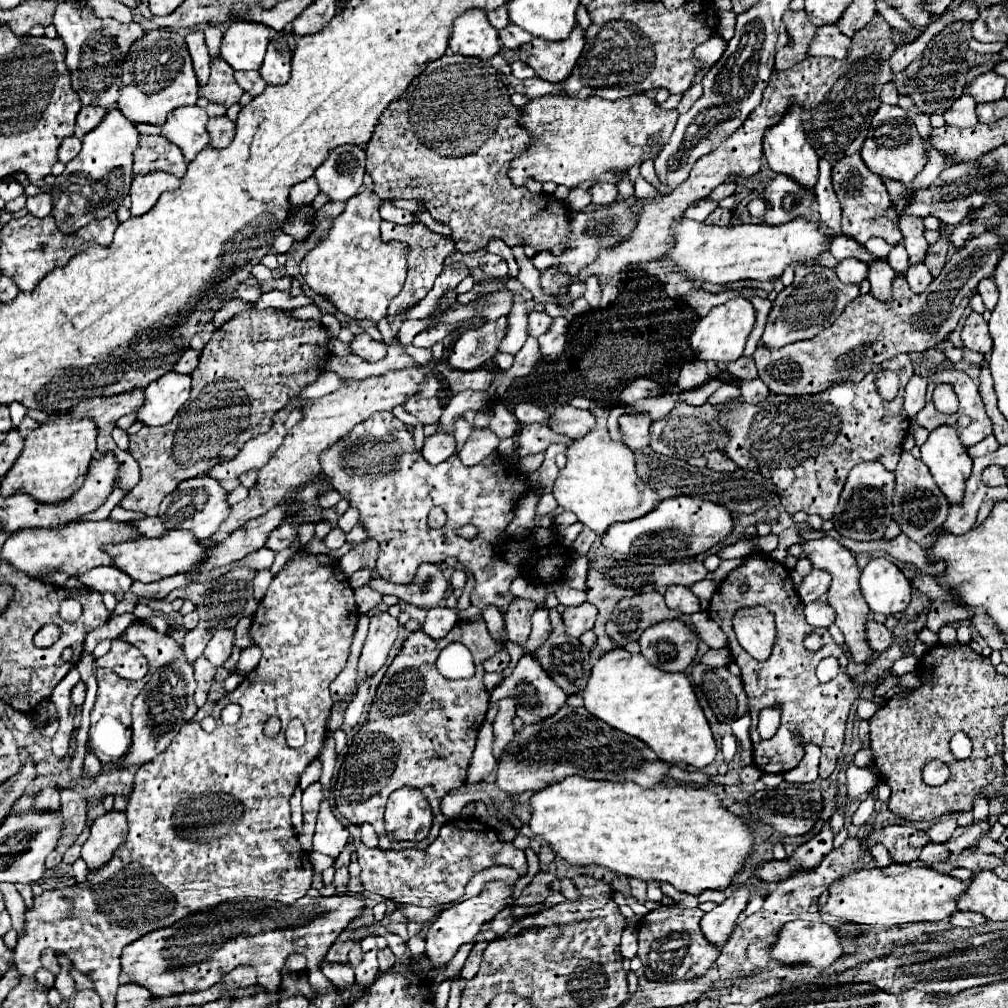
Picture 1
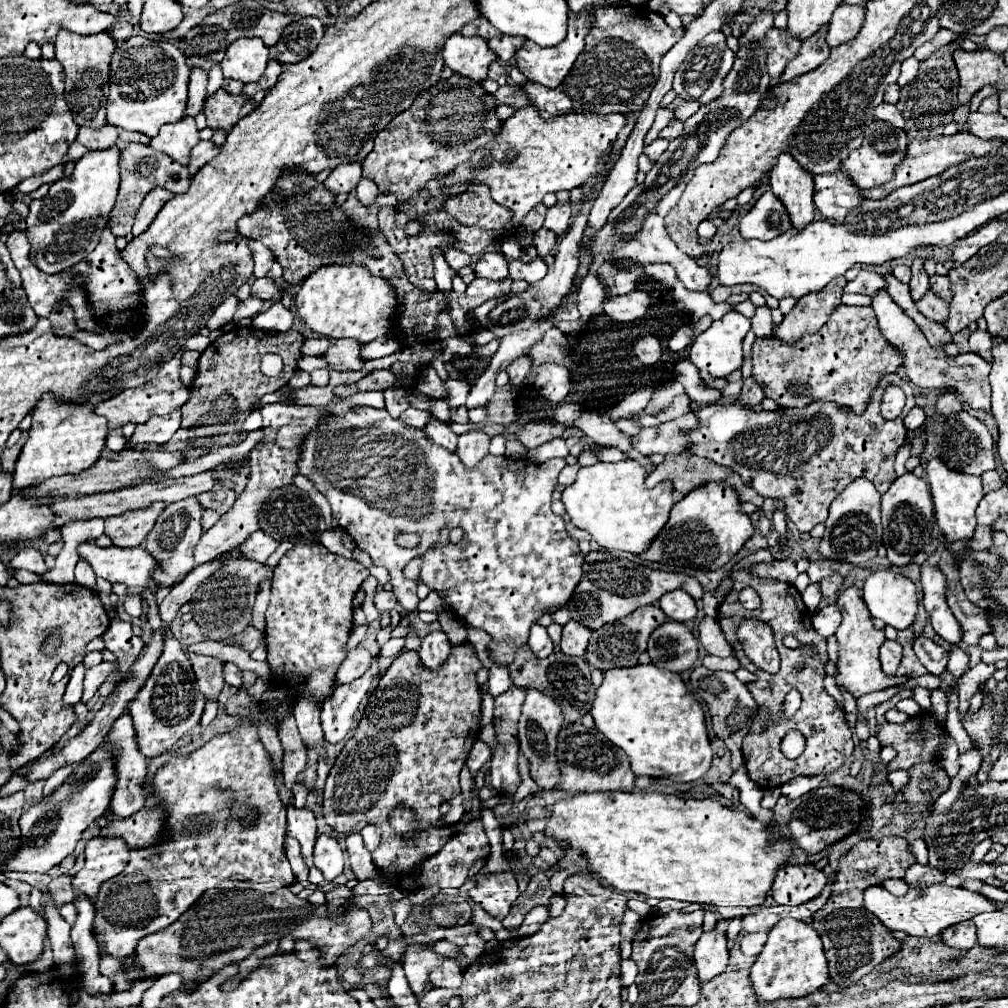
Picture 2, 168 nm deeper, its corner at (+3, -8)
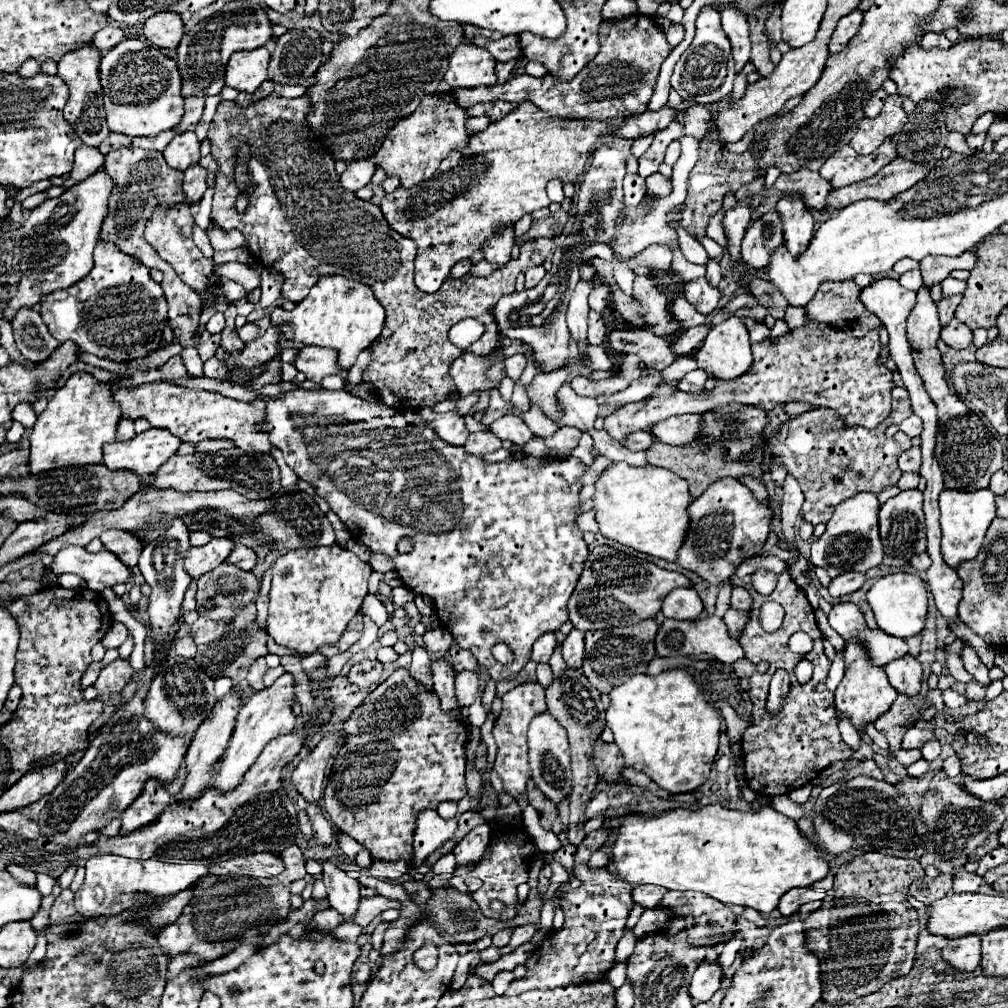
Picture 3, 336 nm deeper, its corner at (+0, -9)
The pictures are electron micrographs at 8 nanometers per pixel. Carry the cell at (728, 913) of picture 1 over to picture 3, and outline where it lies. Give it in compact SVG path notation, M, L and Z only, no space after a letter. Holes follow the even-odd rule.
M701 964L695 970L693 980L689 984L689 996L693 1000L693 1006L711 1000L711 996L719 990L719 986L721 986L719 964Z

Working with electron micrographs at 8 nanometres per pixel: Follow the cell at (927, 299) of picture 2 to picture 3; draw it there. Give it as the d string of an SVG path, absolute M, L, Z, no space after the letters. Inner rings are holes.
M955 318L947 328L941 330L941 340L953 350L965 350L973 344L973 332Z

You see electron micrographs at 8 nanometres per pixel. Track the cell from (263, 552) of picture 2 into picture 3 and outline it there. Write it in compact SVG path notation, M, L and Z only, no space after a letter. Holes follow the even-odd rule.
M235 544L235 548L231 550L231 554L227 556L225 562L227 564L235 564L241 570L253 570L253 566L257 562L257 556L255 556L255 552L251 548L241 546L241 544Z

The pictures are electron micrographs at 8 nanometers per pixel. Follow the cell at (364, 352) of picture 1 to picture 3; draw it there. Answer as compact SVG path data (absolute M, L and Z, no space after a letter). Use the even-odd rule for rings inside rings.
M299 348L293 366L315 384L319 384L329 374L341 374L347 378L347 372L339 372L339 364L335 364L335 352L331 352L331 348Z

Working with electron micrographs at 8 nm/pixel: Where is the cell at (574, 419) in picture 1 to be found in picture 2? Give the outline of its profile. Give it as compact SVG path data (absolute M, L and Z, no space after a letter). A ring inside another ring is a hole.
M526 423L524 429L520 431L518 439L526 449L532 449L532 447L540 447L556 437L562 437L562 433L566 429L568 427L562 423Z

